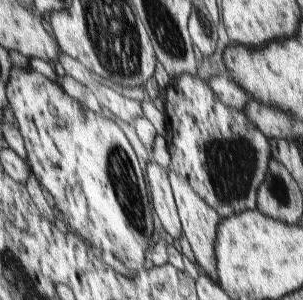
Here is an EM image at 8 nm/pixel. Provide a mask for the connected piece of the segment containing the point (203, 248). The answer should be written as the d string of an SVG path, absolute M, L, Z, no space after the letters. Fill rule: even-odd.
M168 170L167 179L173 194L175 207L177 208L177 215L181 224L181 234L184 234L190 245L195 264L200 265L204 274L216 283L217 278L213 246L215 243L217 224L219 223L220 218L216 212L214 212L214 209L210 208L210 206L194 192L193 188L190 188L190 185L186 182L185 178L182 178L172 170Z

